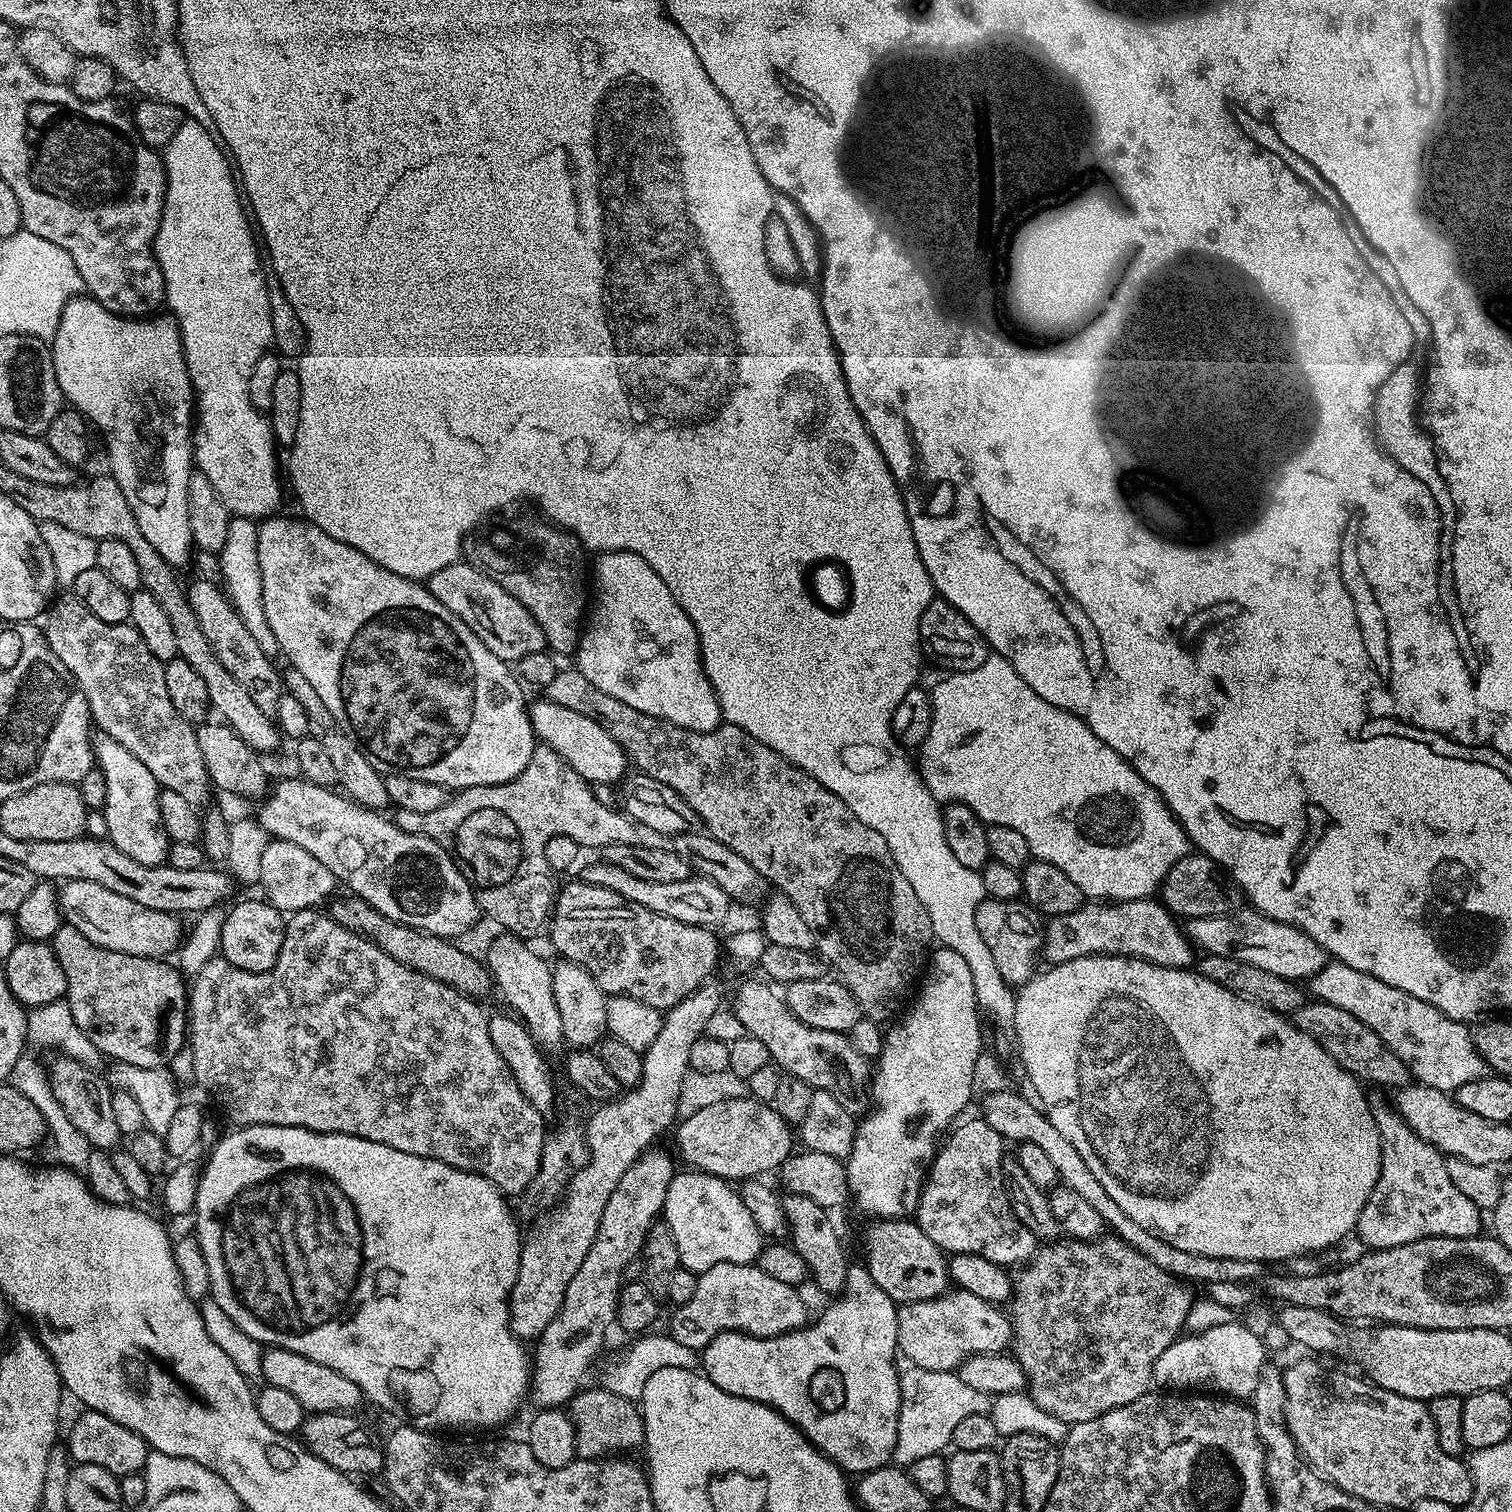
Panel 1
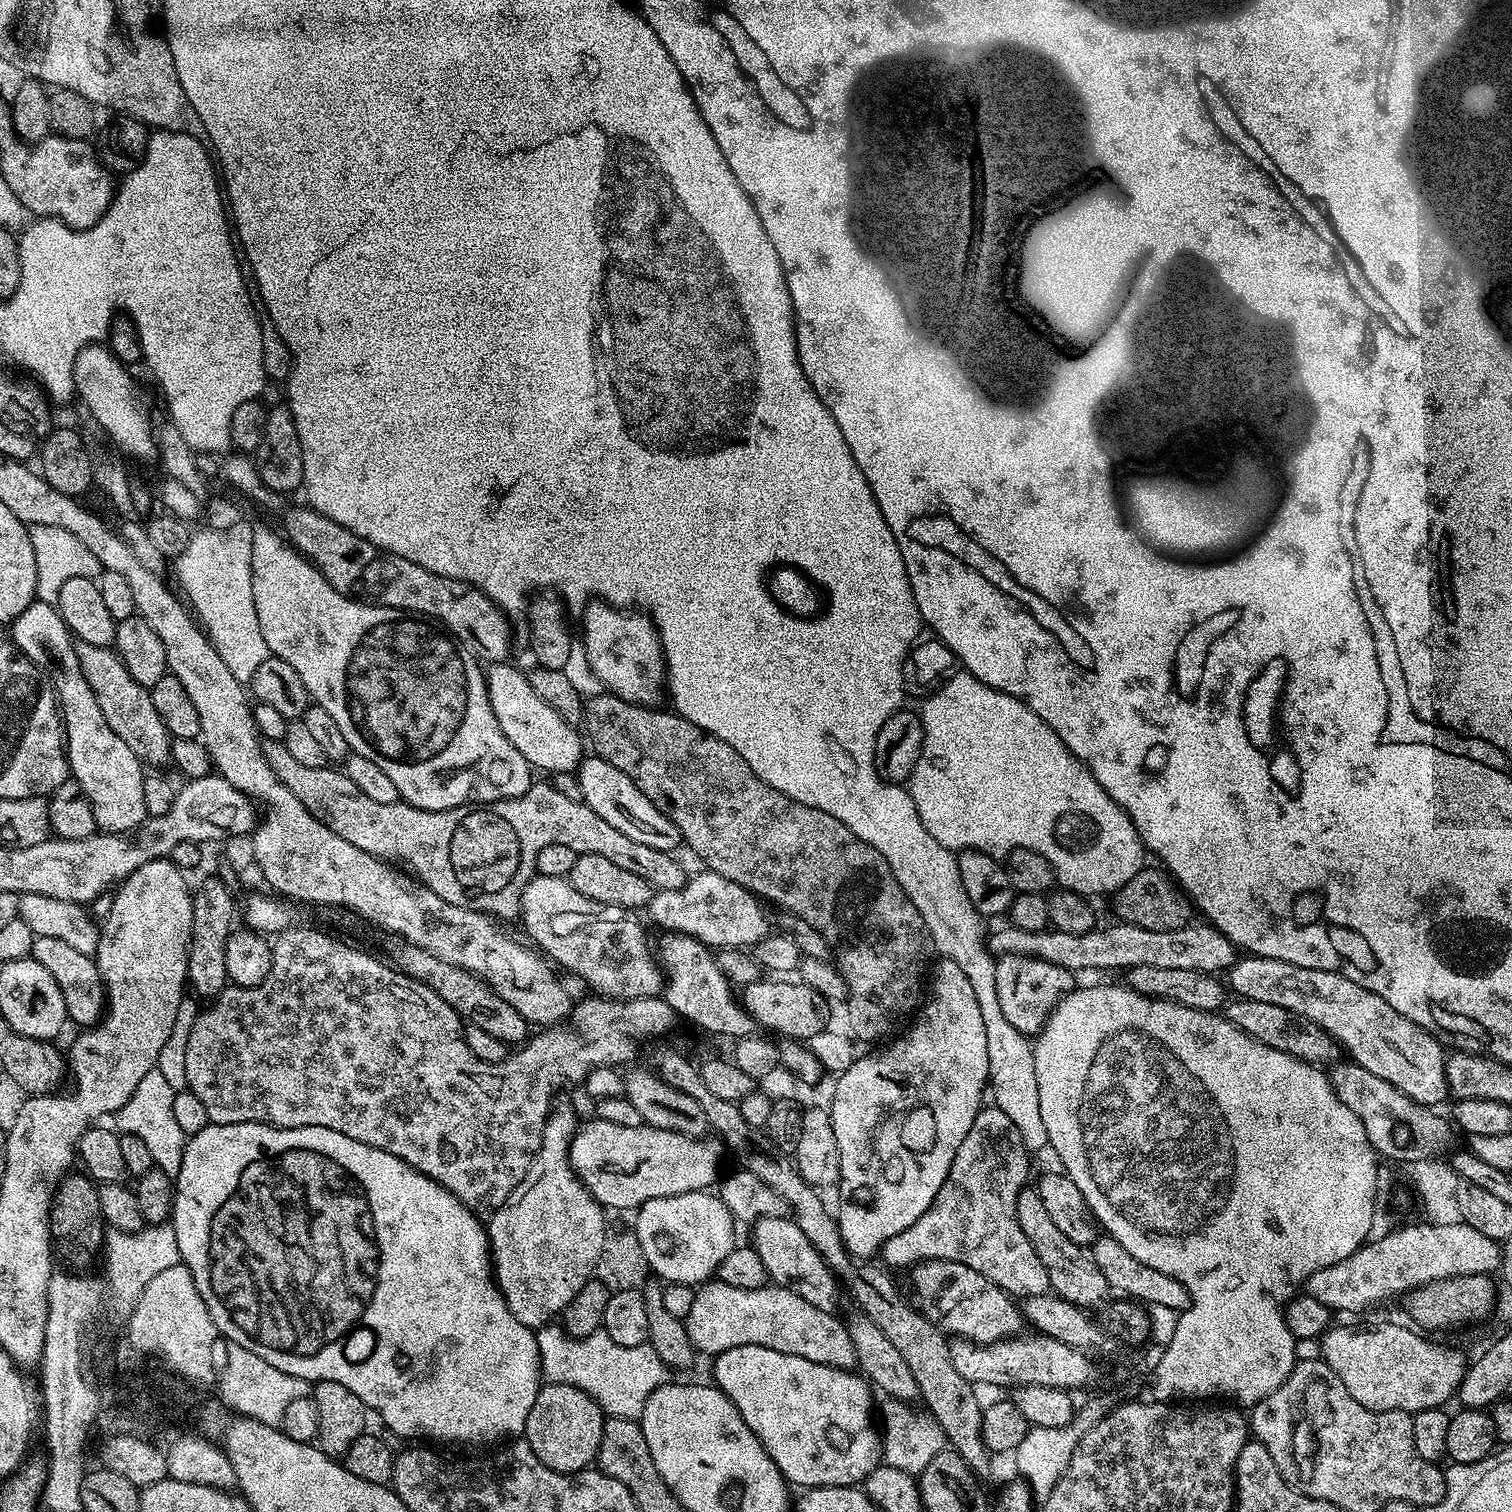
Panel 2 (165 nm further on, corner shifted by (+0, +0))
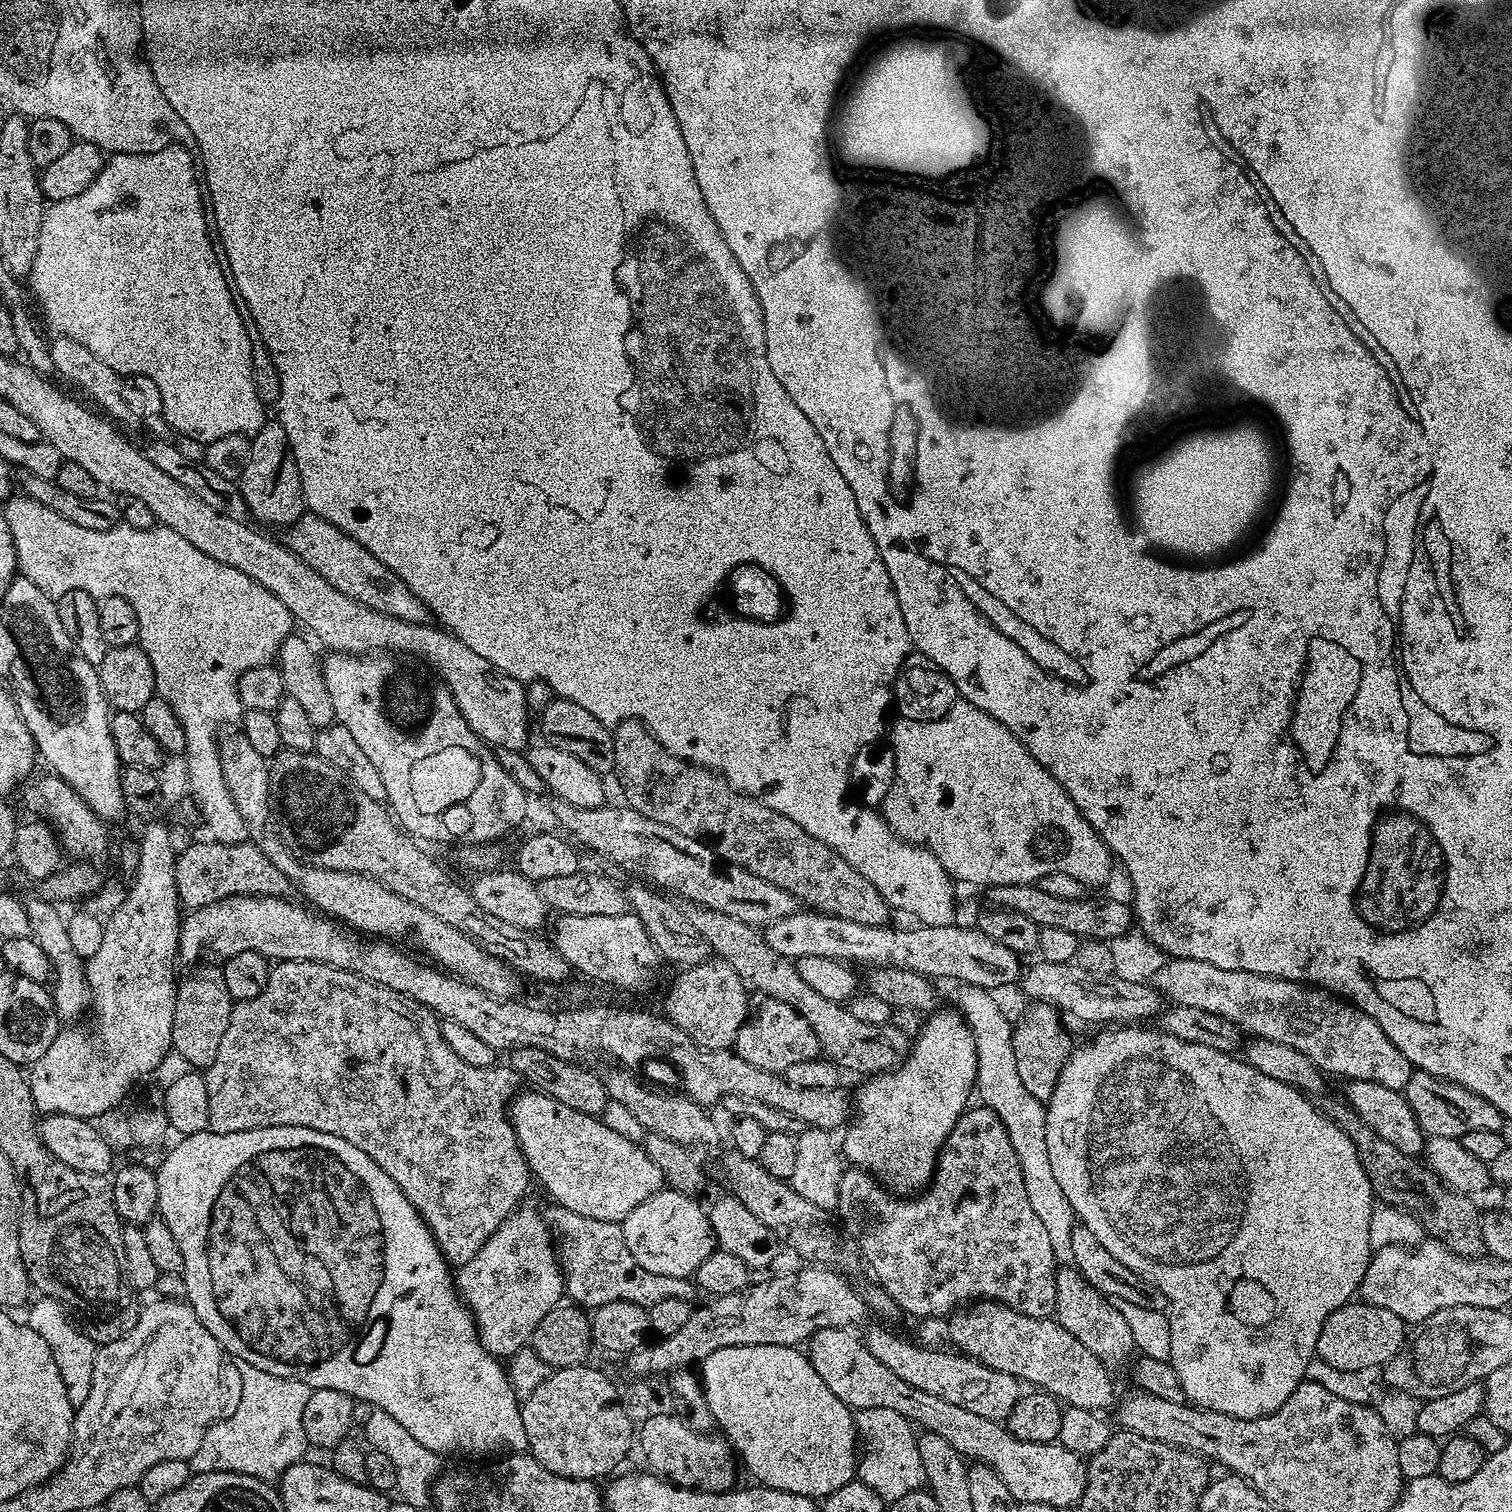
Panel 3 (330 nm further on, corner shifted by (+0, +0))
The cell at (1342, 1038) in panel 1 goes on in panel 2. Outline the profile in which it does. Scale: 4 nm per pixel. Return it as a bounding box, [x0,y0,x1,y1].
[1222,998,1341,1066]

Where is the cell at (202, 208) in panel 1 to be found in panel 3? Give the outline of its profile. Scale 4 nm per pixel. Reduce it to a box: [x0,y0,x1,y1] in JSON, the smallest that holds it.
[26,144,266,446]

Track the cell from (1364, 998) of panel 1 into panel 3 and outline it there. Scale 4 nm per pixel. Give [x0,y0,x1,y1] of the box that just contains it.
[1151,958,1412,1090]

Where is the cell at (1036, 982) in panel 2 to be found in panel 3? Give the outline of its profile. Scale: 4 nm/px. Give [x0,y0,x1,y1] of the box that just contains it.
[1012,1002,1074,1101]

